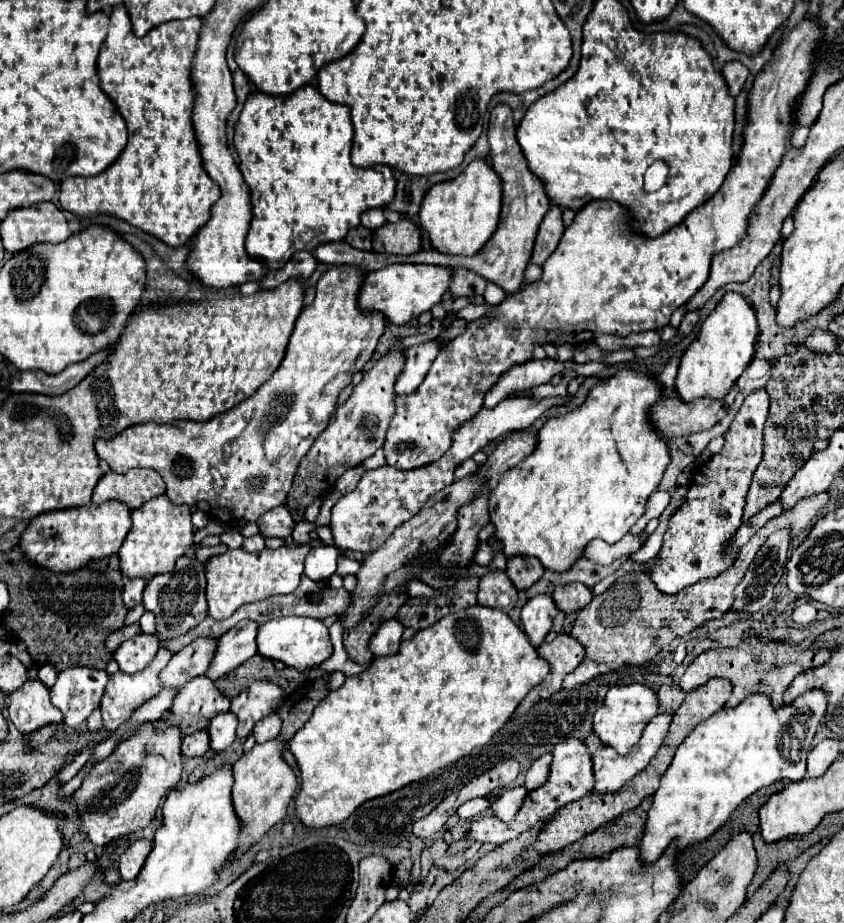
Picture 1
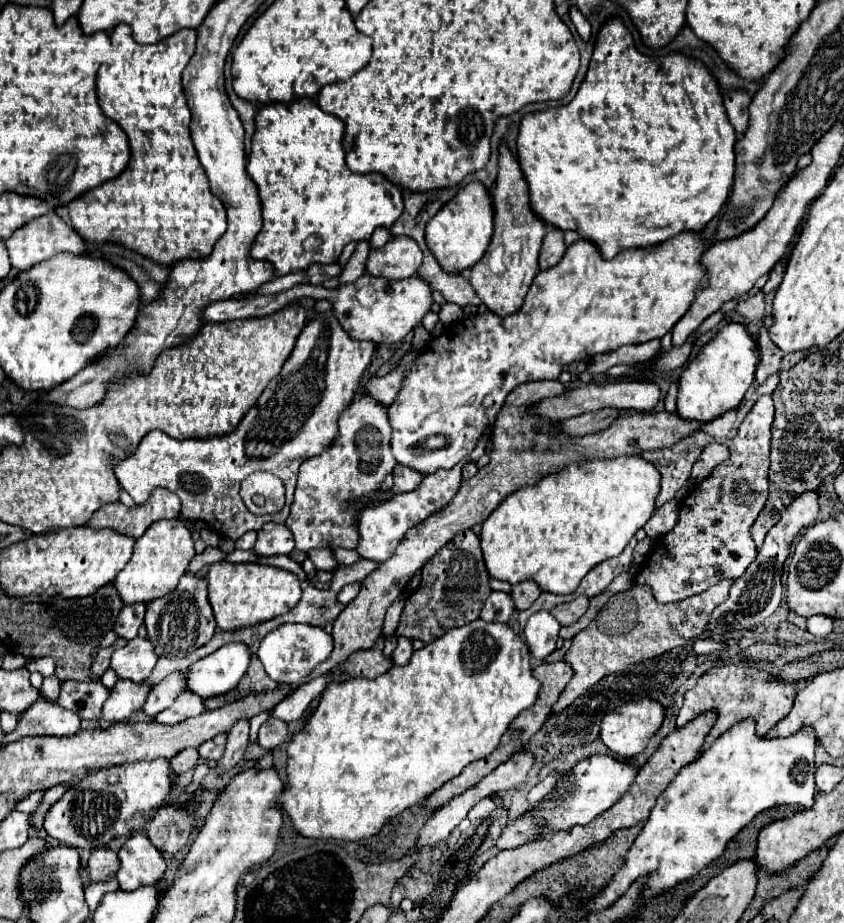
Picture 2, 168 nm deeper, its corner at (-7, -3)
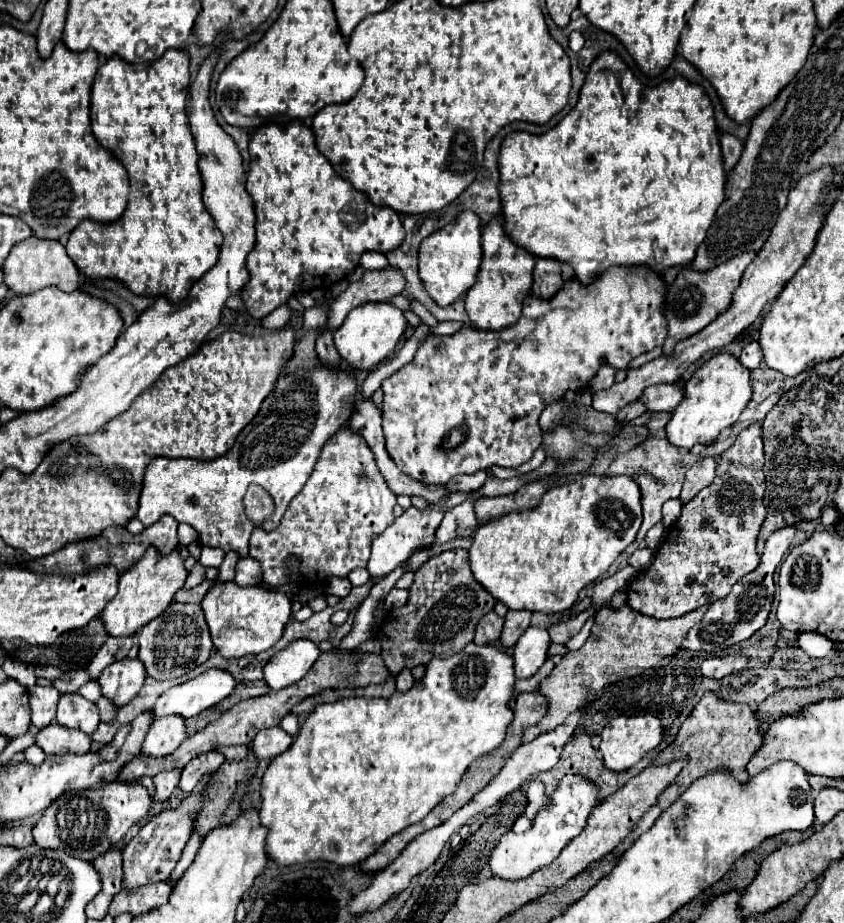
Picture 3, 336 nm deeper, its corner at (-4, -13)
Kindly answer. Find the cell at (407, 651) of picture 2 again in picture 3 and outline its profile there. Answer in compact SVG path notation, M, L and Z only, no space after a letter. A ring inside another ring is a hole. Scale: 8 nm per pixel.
M401 671L397 677L395 677L395 683L397 683L397 691L409 691L415 683L411 671Z

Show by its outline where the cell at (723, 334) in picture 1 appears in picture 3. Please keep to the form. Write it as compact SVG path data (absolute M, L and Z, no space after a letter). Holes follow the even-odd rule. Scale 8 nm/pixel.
M721 353L709 359L685 385L685 399L673 411L671 421L665 425L667 439L679 449L693 449L697 443L713 443L719 433L737 423L741 411L751 399L749 371L733 355Z

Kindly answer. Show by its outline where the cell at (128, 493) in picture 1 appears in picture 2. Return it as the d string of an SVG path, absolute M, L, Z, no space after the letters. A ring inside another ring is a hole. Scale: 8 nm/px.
M158 487L158 489L154 489L154 493L150 493L148 501L142 505L126 507L120 501L102 505L102 509L98 509L92 515L88 525L96 527L96 529L110 527L110 529L116 529L120 533L140 537L154 521L172 519L178 515L180 515L178 495L170 493L168 489Z

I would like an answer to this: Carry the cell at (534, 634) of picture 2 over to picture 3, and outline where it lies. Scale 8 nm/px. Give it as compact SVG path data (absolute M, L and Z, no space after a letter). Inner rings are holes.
M529 627L513 647L515 659L515 677L529 679L537 673L537 669L547 659L549 649L549 633L543 627Z

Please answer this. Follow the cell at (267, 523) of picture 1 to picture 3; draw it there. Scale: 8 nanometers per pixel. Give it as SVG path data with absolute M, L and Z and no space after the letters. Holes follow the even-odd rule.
M245 557L237 561L235 567L235 579L233 579L239 587L251 587L251 585L259 585L261 583L261 567L255 559Z

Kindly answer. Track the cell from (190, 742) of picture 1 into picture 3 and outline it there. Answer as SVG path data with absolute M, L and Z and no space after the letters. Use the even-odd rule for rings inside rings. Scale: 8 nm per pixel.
M179 769L163 771L163 773L155 775L155 777L153 777L153 783L155 783L155 795L153 795L153 801L167 801L169 795L173 793L173 789L175 789L177 783L179 783L179 775L181 775Z

